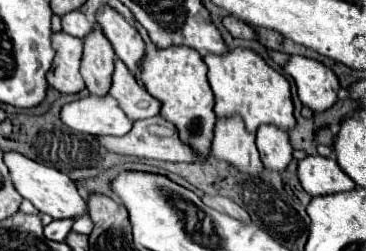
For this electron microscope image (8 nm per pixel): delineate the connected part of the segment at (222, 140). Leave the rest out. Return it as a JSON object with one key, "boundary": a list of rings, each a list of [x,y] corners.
{"boundary":[[[228,118],[226,122],[216,120],[214,140],[212,140],[212,156],[236,168],[242,174],[260,176],[262,162],[254,144],[254,134],[246,132],[240,118]]]}

